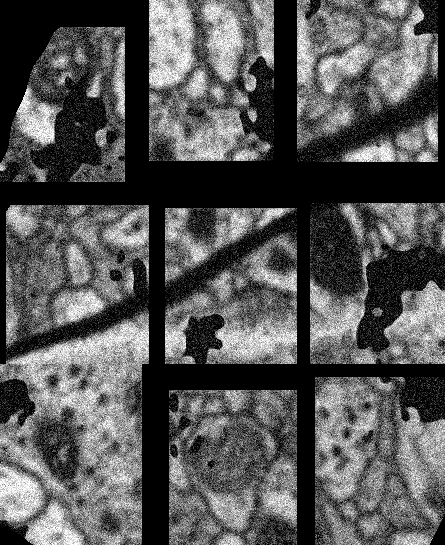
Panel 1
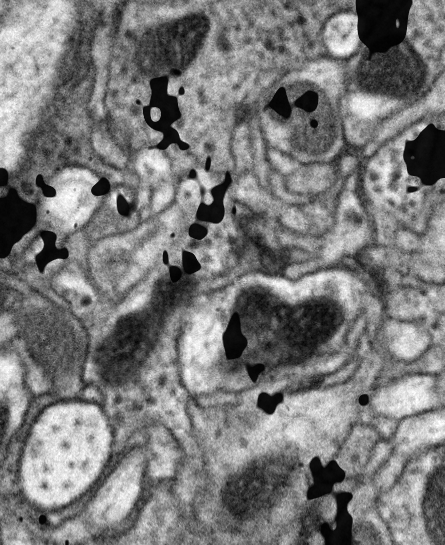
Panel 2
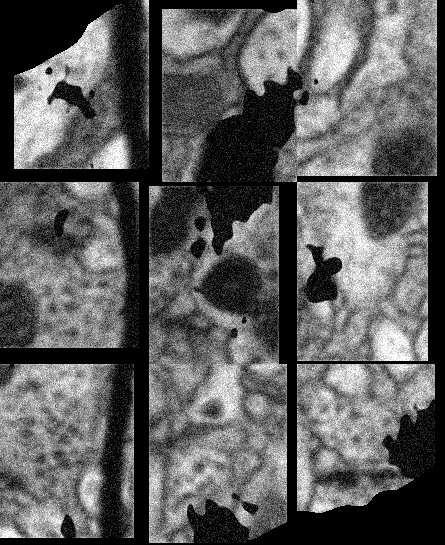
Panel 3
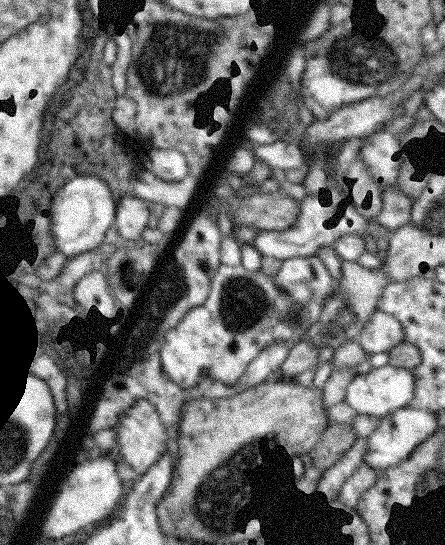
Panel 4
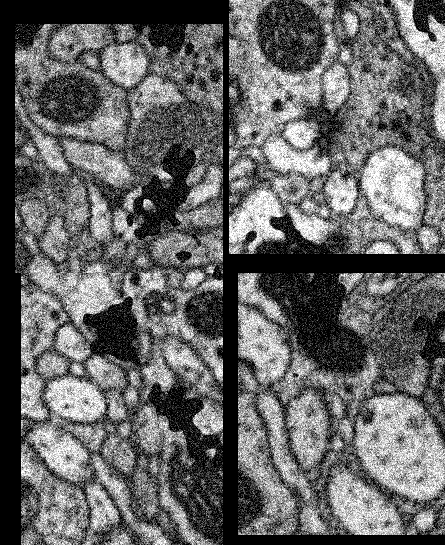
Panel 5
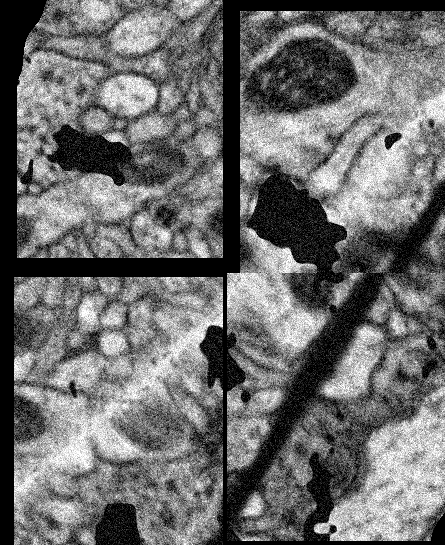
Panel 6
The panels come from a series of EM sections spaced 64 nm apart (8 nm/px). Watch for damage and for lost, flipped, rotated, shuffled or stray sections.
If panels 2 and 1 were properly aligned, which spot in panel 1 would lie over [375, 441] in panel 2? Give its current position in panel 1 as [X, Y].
[419, 136]

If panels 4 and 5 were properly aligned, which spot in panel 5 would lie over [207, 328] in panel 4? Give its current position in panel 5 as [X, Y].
[243, 323]

